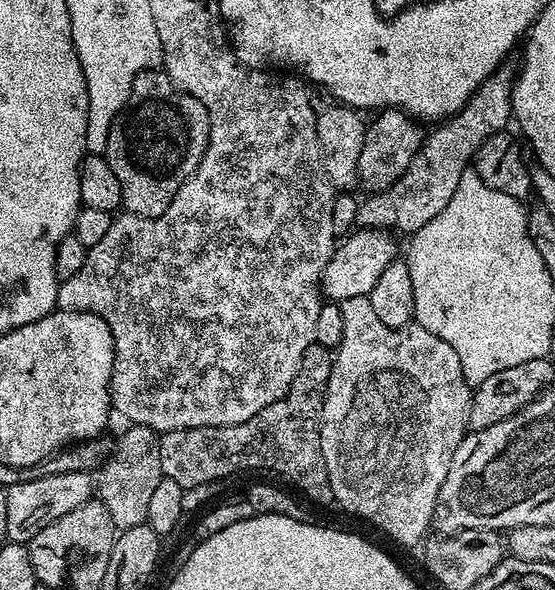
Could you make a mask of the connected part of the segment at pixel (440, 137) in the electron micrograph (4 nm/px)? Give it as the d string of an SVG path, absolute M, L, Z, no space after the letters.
M499 66L486 80L482 80L467 104L451 118L443 119L433 129L437 130L425 137L414 160L410 160L410 168L402 172L399 180L390 184L390 188L369 193L368 199L360 202L356 217L357 227L411 236L430 224L430 220L434 220L434 216L438 216L438 212L442 212L442 208L450 204L450 196L454 196L458 180L462 180L462 176L473 165L478 148L490 136L508 130L513 121L514 70L510 66Z

